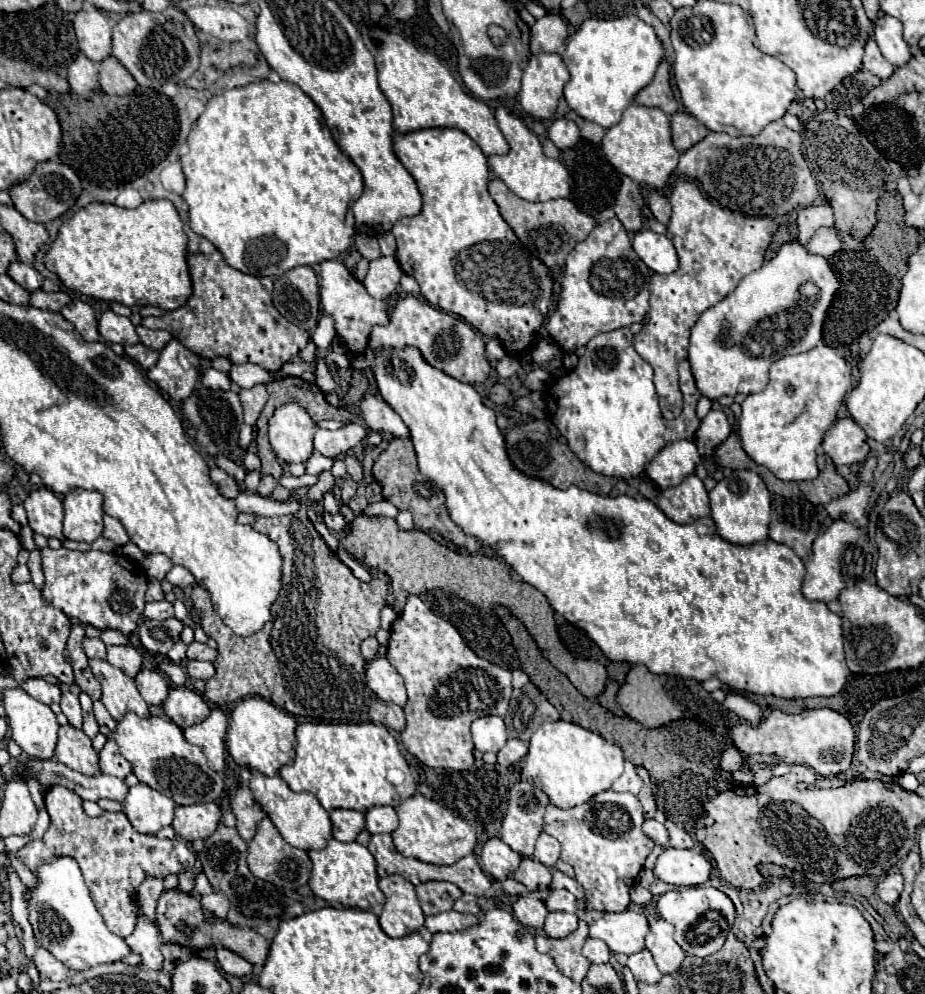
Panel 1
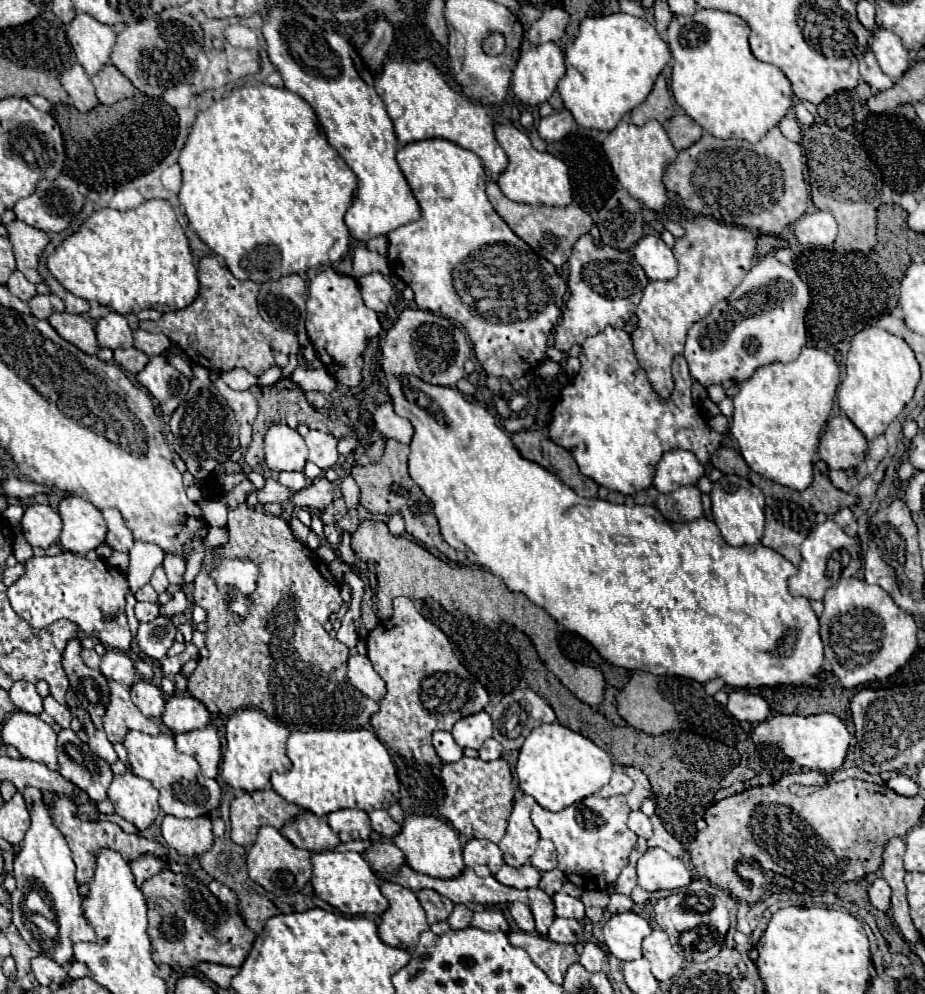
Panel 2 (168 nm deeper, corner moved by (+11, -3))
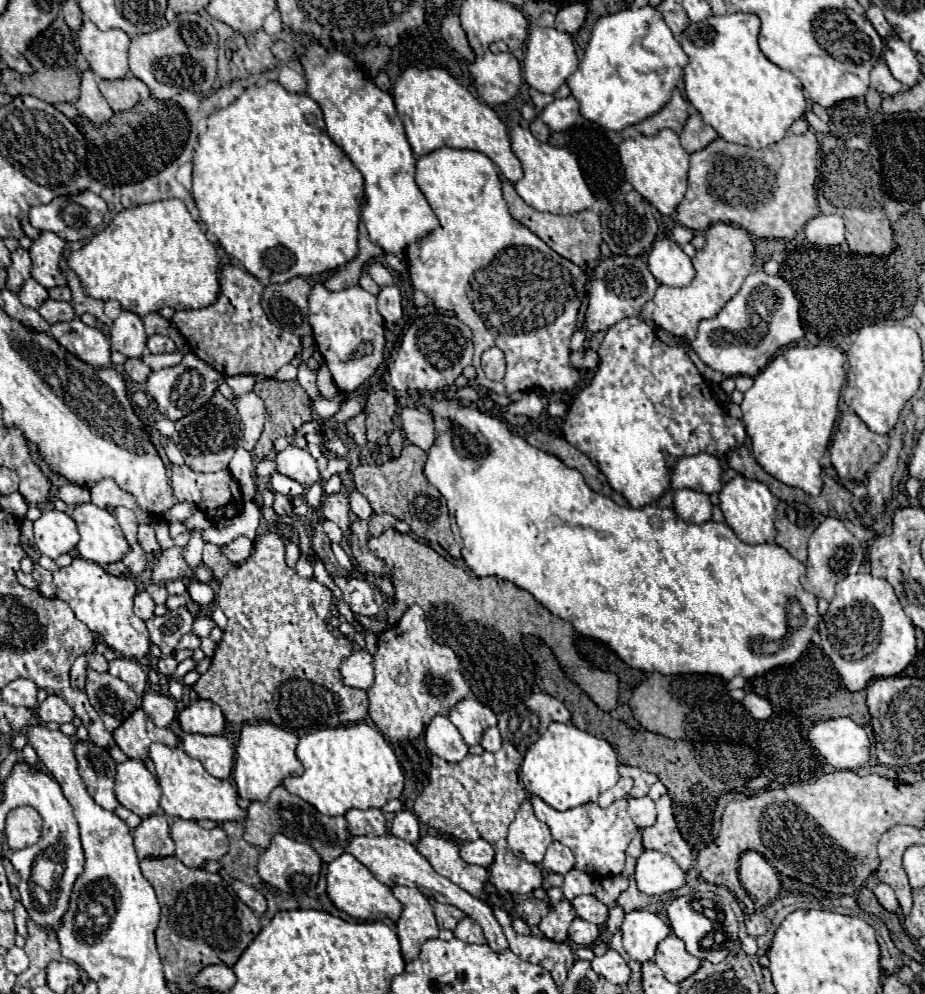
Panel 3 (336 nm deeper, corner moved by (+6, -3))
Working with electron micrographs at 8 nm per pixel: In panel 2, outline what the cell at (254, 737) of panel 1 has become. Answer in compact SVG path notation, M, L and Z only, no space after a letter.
M237 709L225 725L227 747L223 753L221 777L227 785L241 791L257 791L269 783L269 775L273 771L287 773L291 769L291 761L285 755L285 743L289 737L289 729L271 721L259 709Z

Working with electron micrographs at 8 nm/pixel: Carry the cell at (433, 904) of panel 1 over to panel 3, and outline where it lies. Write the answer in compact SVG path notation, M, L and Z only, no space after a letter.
M432 899L432 907L434 907L434 913L436 913L436 919L438 919L438 927L440 929L450 929L454 931L454 927L458 925L458 921L462 921L466 915L464 911L452 907L452 905L442 905L442 903L436 903Z

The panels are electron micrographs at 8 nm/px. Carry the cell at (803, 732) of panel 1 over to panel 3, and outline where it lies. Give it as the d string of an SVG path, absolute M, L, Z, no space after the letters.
M850 717L820 721L810 729L812 745L834 769L860 769L870 759L870 737Z

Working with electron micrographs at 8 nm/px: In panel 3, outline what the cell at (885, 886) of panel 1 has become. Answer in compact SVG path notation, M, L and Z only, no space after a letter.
M878 883L878 885L874 887L874 895L876 895L876 899L880 901L880 905L882 905L886 911L890 911L890 913L896 913L896 911L898 911L900 905L898 905L898 899L896 899L892 887L888 887L888 885L884 885L884 883Z

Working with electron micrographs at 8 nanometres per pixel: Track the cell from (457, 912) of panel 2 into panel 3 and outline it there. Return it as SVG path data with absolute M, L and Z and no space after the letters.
M464 917L458 927L454 929L454 935L460 939L460 941L466 941L466 943L478 943L478 945L484 945L486 943L486 937L482 933L482 927L470 919L470 917Z

